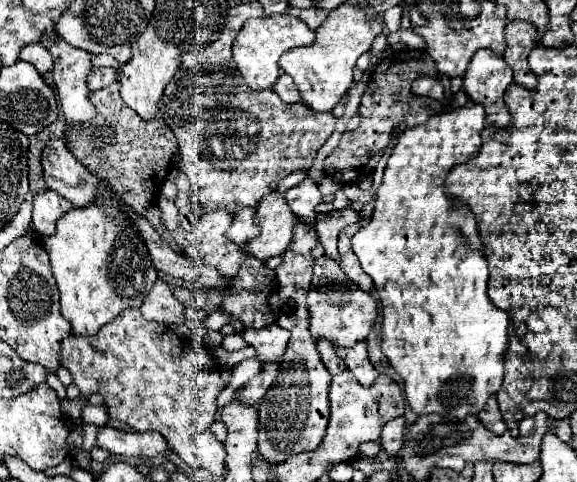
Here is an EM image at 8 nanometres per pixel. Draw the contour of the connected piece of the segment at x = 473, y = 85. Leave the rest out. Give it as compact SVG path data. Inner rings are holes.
M478 50L464 74L464 94L470 102L482 104L486 110L486 122L498 128L506 128L512 120L504 106L504 92L512 84L512 70L504 62L502 54L492 50Z

